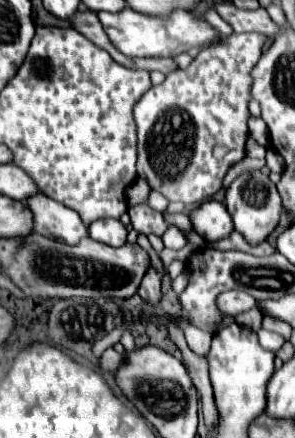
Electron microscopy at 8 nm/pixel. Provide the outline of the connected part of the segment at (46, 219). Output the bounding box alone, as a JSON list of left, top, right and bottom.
[27,193,89,245]

